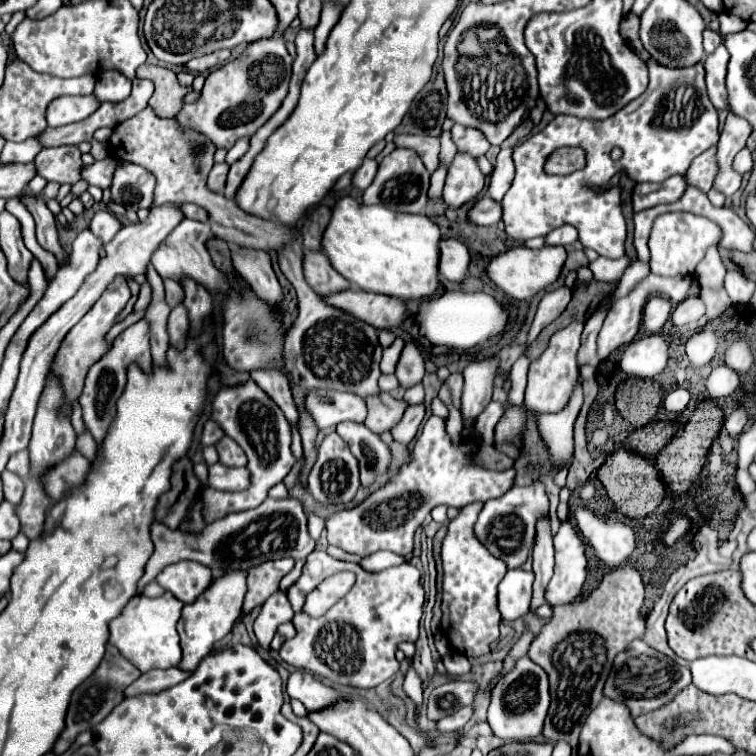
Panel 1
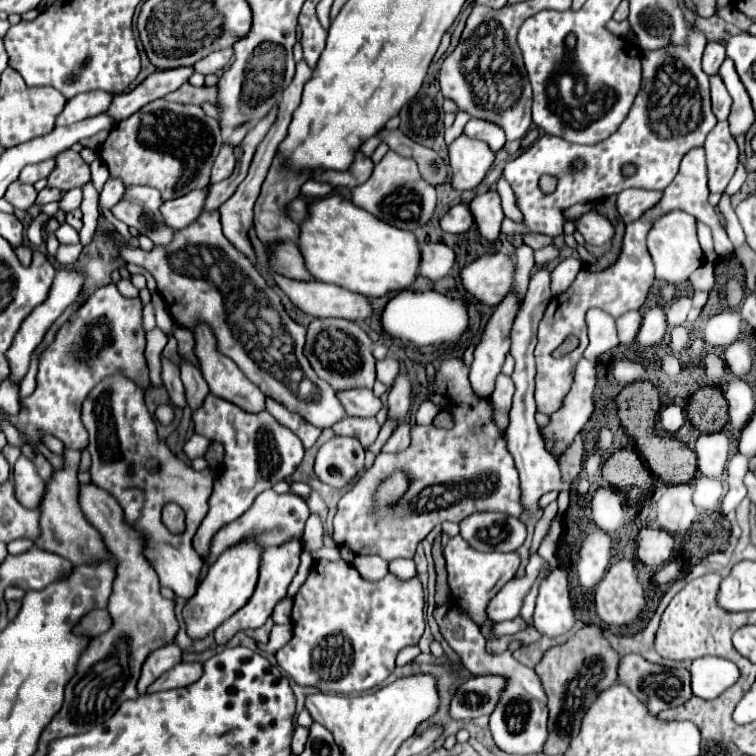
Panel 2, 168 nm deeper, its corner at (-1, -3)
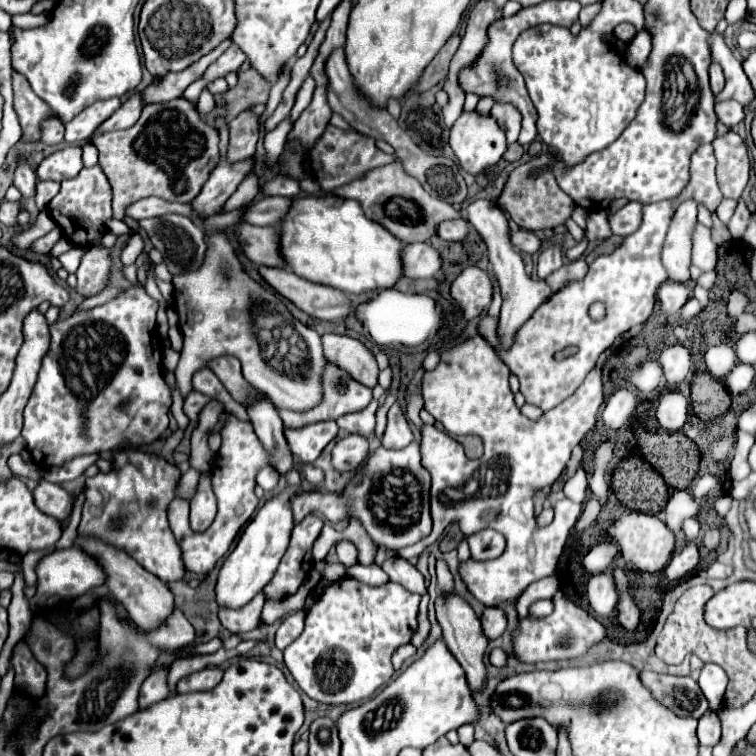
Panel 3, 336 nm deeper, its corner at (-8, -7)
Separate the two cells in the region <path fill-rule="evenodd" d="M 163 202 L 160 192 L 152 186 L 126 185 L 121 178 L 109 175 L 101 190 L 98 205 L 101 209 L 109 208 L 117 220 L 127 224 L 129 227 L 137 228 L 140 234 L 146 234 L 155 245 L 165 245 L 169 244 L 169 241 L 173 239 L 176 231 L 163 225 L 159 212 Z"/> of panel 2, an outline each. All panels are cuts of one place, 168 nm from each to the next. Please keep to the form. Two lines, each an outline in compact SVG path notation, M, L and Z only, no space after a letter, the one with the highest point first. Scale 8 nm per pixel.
M109 175L107 182L103 185L103 189L100 193L99 206L103 208L113 208L124 197L126 184L124 184L121 178L113 177Z
M126 185L124 197L110 211L120 222L146 234L155 245L165 245L176 231L163 225L159 212L163 202L160 192L152 186Z

